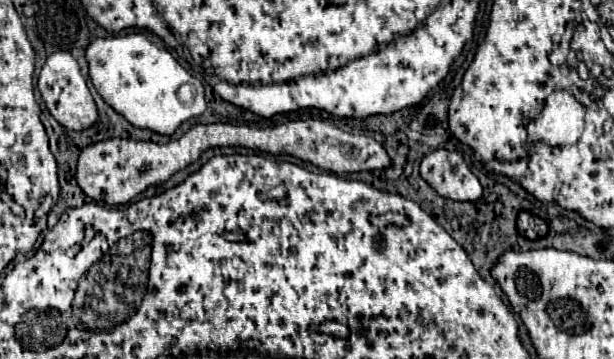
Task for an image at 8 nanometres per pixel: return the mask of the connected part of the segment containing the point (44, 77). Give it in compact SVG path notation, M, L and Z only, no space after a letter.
M57 51L51 57L47 57L47 61L45 61L45 65L43 65L41 73L39 73L37 87L41 91L41 97L43 97L49 113L65 129L83 131L83 129L89 129L97 121L95 101L93 101L93 97L89 93L85 77L81 75L81 69L79 69L79 65L77 65L77 61L73 59L71 53Z

